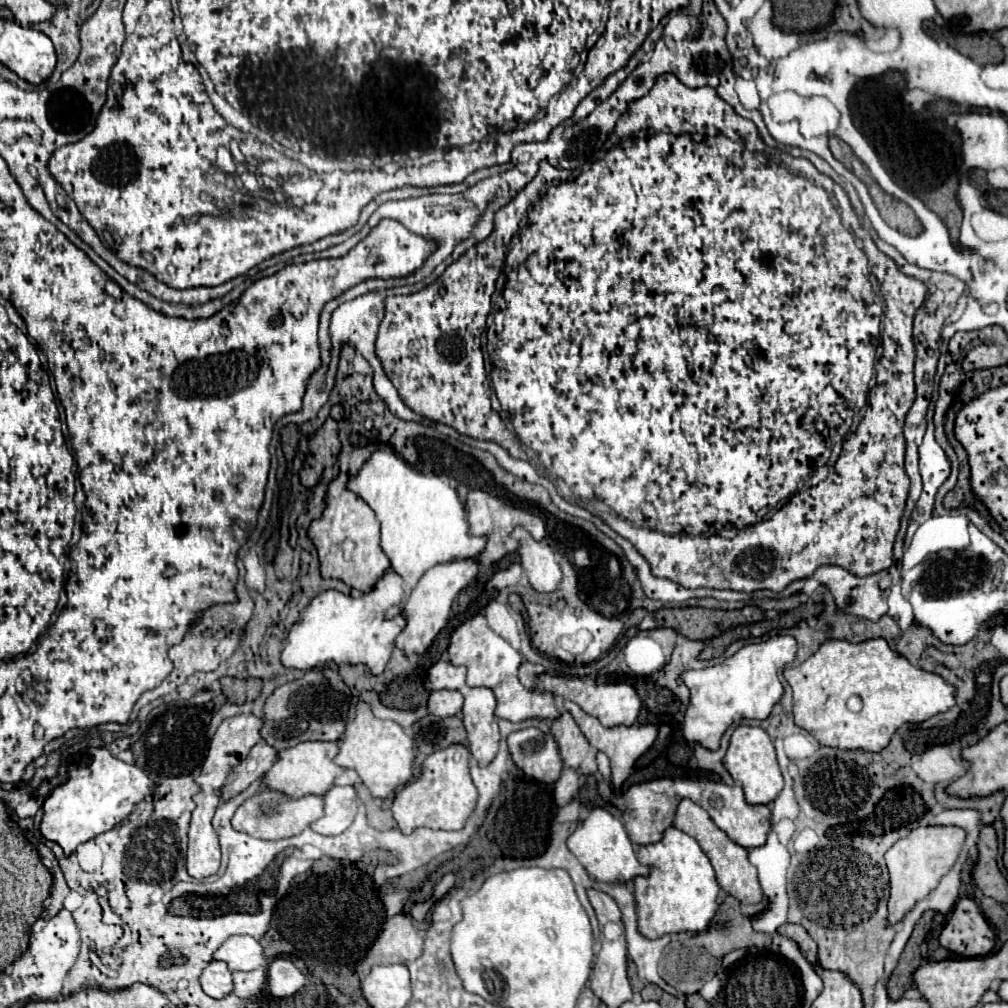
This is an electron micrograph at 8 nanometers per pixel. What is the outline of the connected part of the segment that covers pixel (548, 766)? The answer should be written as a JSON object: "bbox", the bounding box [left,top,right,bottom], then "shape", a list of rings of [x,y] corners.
{"bbox":[508,727,564,783],"shape":[[[526,727],[514,731],[508,737],[508,747],[514,763],[528,775],[544,783],[556,783],[564,763],[558,743],[552,733],[544,733],[538,727]]]}

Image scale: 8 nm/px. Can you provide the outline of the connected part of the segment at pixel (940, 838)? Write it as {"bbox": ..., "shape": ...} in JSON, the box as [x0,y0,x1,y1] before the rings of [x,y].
{"bbox":[886,825,966,925],"shape":[[[936,825],[936,827],[918,827],[912,829],[904,839],[896,841],[886,851],[886,867],[890,871],[890,901],[888,901],[888,921],[890,925],[904,919],[904,915],[920,901],[924,895],[928,895],[936,883],[952,869],[956,863],[962,845],[966,839],[966,831],[962,827],[954,825]]]}

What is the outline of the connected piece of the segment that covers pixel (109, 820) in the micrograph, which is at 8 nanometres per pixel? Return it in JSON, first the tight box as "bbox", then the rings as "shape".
{"bbox":[40,747,152,855],"shape":[[[104,747],[86,749],[68,773],[70,779],[56,787],[44,801],[44,817],[40,823],[40,833],[56,841],[66,855],[74,853],[78,845],[120,825],[152,787],[150,777],[140,767],[112,757]]]}

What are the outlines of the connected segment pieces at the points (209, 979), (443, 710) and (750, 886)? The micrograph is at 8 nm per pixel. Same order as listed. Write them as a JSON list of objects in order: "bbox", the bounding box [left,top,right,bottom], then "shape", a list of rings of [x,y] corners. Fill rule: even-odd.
[{"bbox":[200,961,234,999],"shape":[[[212,961],[204,969],[204,973],[200,977],[200,983],[202,983],[204,993],[214,997],[214,999],[224,999],[234,989],[232,973],[230,973],[230,969],[228,969],[228,965],[224,961]]]},{"bbox":[428,691,462,717],"shape":[[[432,691],[428,699],[428,711],[434,717],[450,717],[458,715],[462,709],[462,695],[460,691]]]},{"bbox":[674,799,764,905],"shape":[[[682,799],[678,803],[678,809],[676,809],[674,826],[698,841],[698,845],[708,855],[708,859],[710,859],[710,863],[714,867],[718,885],[726,893],[730,893],[732,897],[736,897],[744,905],[756,905],[756,903],[760,903],[764,899],[764,895],[760,891],[760,883],[756,879],[756,867],[752,867],[752,863],[748,861],[748,851],[742,845],[734,843],[722,829],[718,829],[714,825],[714,821],[710,819],[710,815],[700,805],[696,805],[690,799]]]}]

